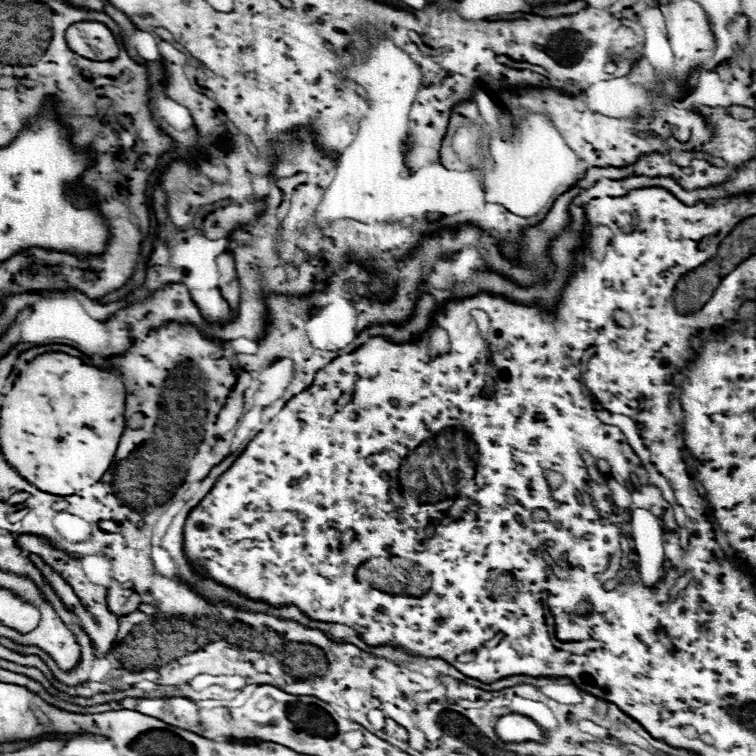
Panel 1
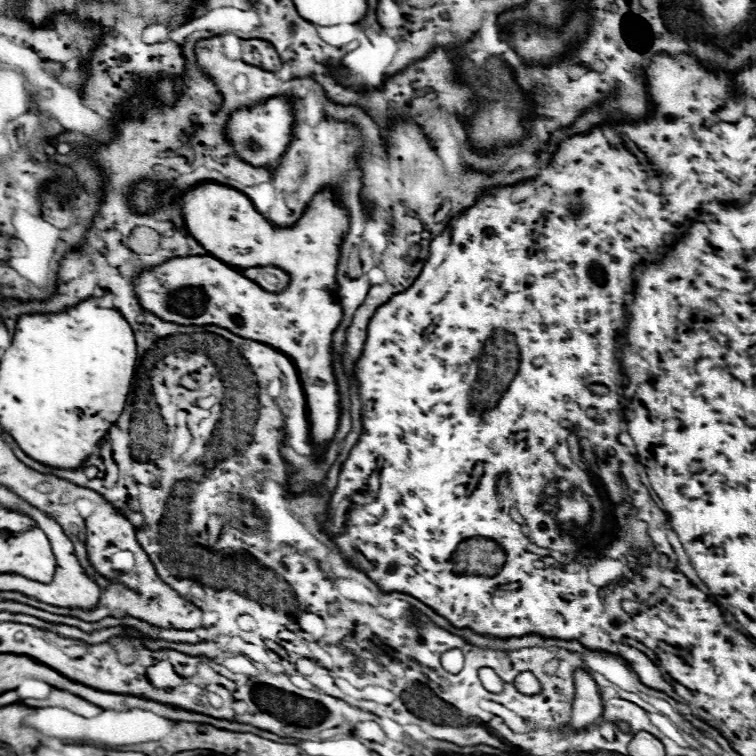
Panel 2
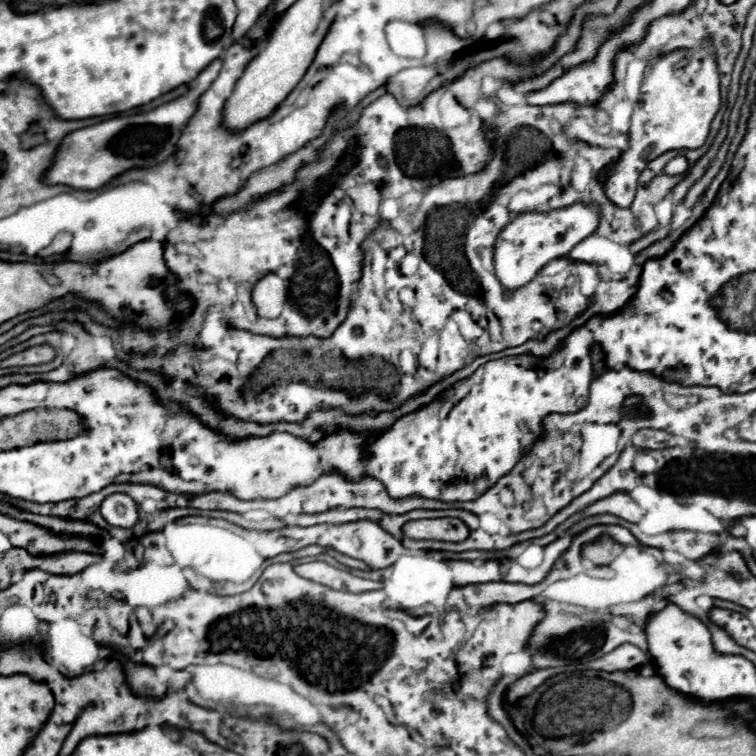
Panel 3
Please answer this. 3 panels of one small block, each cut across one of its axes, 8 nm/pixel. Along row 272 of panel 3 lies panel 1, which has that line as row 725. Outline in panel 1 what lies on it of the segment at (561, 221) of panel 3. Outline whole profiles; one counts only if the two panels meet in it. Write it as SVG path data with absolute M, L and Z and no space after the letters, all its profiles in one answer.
M506 714L496 724L496 734L504 742L526 742L526 740L544 740L540 726L528 716Z

